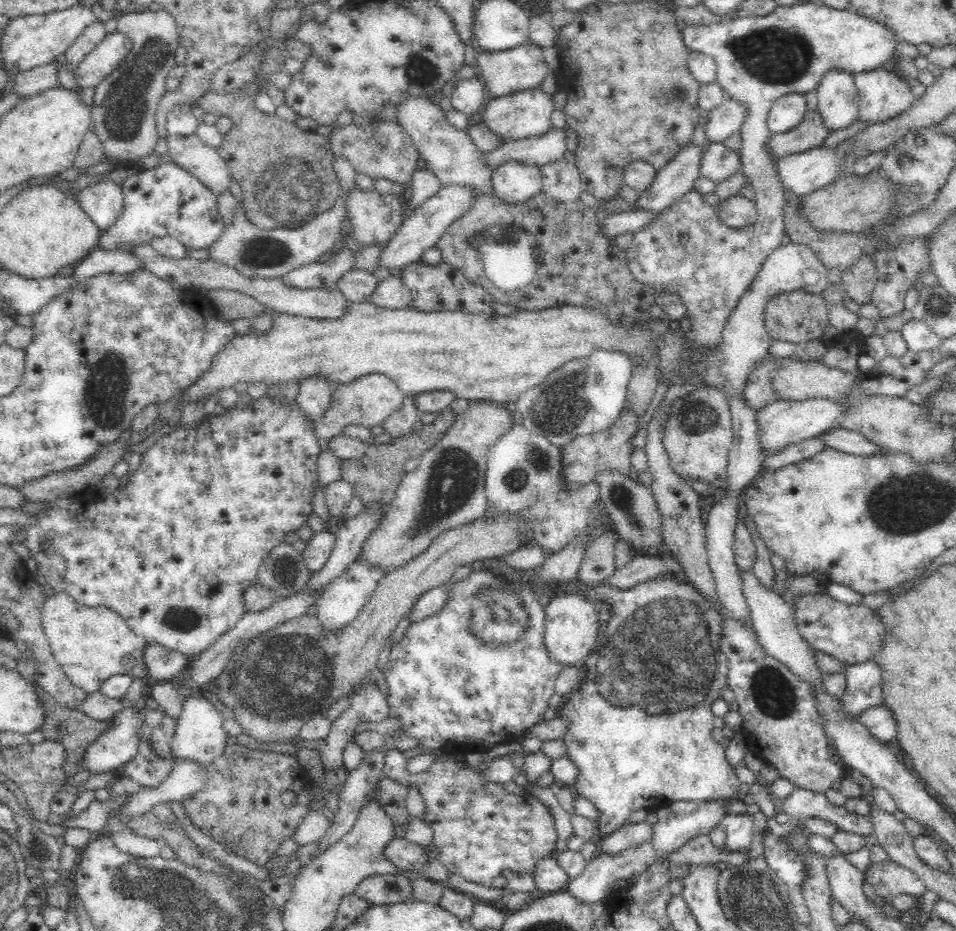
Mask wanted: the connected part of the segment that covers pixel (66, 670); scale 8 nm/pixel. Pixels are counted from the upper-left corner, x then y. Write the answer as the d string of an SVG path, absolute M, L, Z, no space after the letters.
M64 592L45 598L42 629L52 655L72 686L92 694L100 685L115 675L129 675L147 679L144 648L148 643L136 637L114 611L104 607L88 608L76 605Z

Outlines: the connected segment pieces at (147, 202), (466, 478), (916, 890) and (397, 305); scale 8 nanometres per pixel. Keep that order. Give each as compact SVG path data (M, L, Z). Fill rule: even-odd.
M171 163L161 165L147 164L137 174L126 178L123 184L124 208L120 218L99 236L98 248L121 250L123 245L149 243L152 237L172 237L180 242L187 252L210 249L223 232L223 216L218 210L218 199L210 190L191 176L184 167Z
M497 403L470 404L465 413L456 416L447 433L418 458L419 466L402 476L388 512L363 542L358 557L368 559L370 563L382 568L399 567L423 553L443 530L460 526L486 513L487 454L513 425L511 413L500 409Z
M890 858L879 863L870 861L866 870L861 872L863 884L870 884L876 898L881 898L884 904L891 904L898 894L917 897L926 891L918 874Z
M395 272L380 281L364 302L380 308L406 309L409 306L409 292L401 284L399 275Z

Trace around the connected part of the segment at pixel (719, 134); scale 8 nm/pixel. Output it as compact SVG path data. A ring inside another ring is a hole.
M724 94L723 101L719 106L712 108L707 113L704 134L709 143L722 143L730 135L740 131L742 122L746 118L744 105L738 105L737 102L730 100L727 94Z

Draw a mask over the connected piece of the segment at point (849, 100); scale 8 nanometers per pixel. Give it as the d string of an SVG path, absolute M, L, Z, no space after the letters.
M833 68L817 84L818 108L829 130L850 126L859 119L860 95L851 72Z

